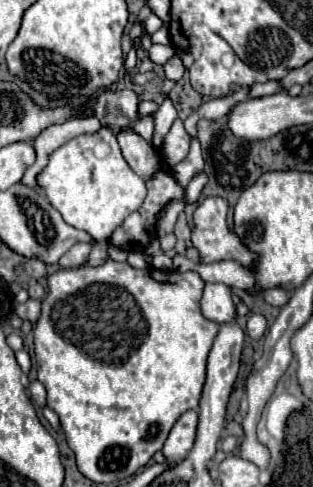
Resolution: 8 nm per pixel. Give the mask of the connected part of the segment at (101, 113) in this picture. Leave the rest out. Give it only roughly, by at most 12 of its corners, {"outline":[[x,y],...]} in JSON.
{"outline":[[103,90],[85,106],[115,132],[133,126],[149,144],[153,118],[131,90]]}

